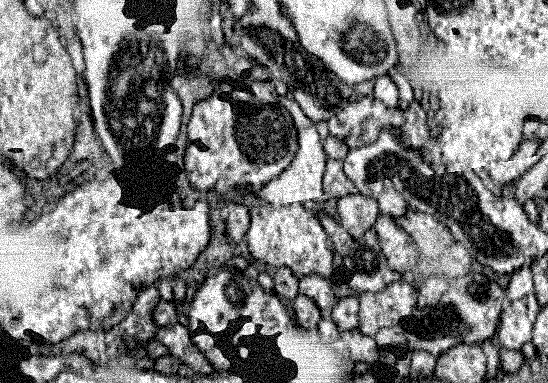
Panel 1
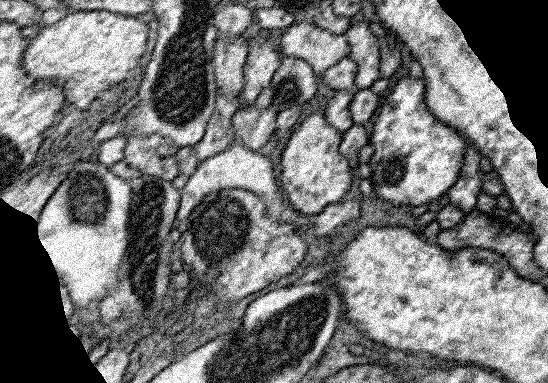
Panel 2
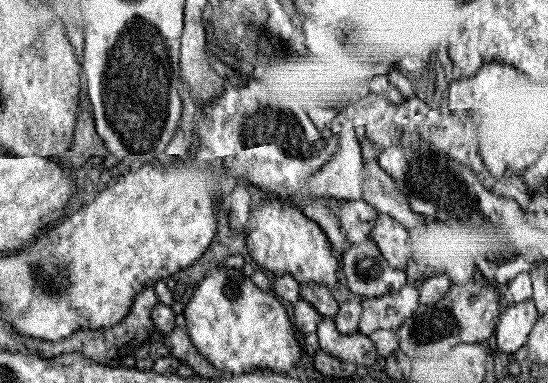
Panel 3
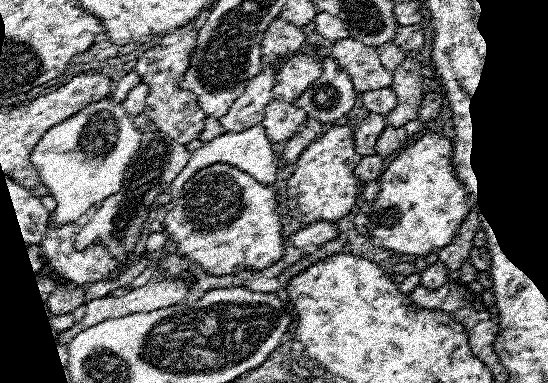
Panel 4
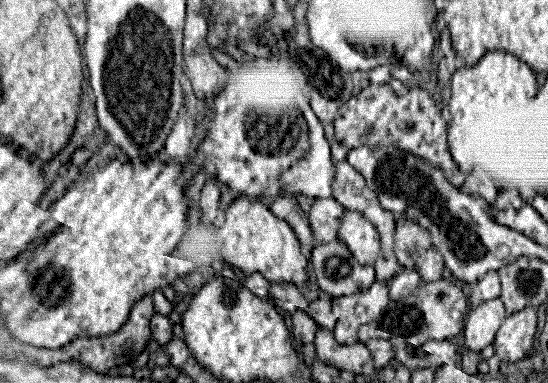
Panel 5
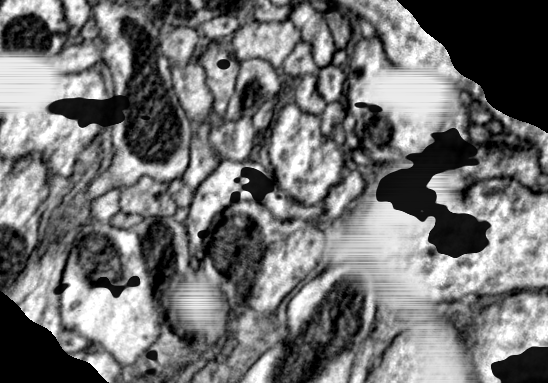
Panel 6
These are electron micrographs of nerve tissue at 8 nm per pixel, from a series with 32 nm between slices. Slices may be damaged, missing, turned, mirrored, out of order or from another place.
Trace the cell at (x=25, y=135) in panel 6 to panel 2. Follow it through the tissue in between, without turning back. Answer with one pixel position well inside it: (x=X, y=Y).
(x=87, y=52)

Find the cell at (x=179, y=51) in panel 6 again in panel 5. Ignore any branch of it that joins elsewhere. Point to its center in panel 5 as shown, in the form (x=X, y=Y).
(x=431, y=266)

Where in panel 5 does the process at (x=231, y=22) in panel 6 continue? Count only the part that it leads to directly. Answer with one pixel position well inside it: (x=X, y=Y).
(x=401, y=285)

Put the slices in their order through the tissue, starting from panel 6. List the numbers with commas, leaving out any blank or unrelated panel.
6, 2, 1, 4, 3, 5

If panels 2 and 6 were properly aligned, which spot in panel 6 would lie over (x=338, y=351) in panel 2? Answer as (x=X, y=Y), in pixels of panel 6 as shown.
(x=386, y=322)

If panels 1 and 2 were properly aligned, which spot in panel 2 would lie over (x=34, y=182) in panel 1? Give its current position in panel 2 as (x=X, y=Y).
(x=397, y=377)

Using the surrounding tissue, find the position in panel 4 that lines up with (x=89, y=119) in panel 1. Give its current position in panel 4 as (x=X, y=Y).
(x=250, y=374)

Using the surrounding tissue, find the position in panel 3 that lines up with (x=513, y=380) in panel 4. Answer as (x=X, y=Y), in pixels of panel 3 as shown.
(x=41, y=362)

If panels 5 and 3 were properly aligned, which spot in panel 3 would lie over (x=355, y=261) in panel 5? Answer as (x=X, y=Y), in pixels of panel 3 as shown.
(x=387, y=264)

